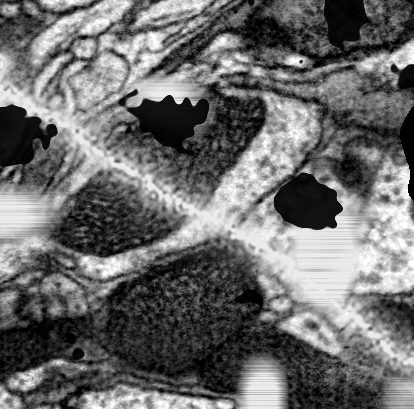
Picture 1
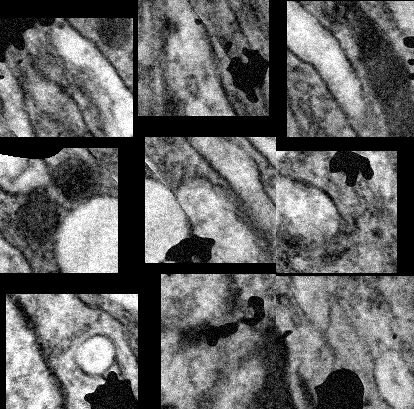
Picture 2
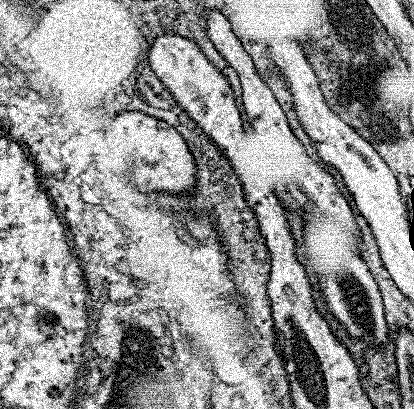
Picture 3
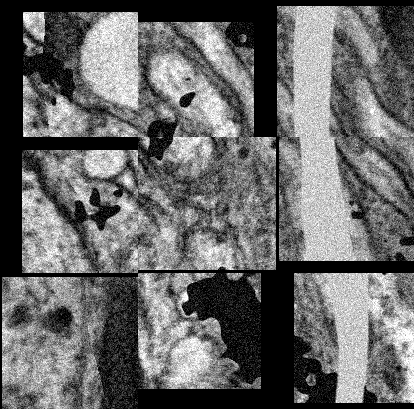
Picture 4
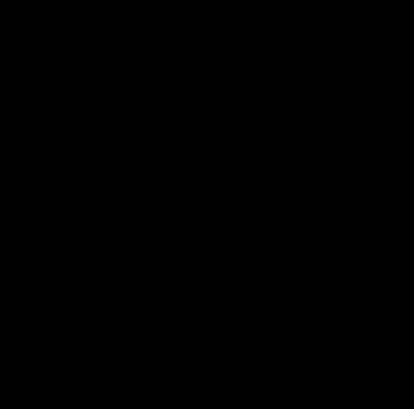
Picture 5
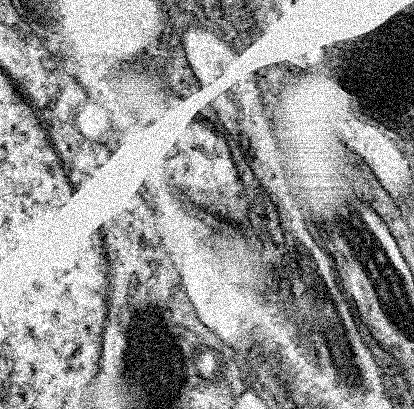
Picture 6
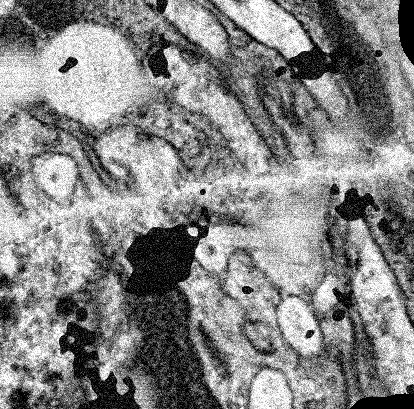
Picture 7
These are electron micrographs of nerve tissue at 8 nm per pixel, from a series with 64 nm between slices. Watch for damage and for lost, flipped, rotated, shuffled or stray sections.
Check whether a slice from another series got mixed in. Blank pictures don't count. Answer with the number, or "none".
1

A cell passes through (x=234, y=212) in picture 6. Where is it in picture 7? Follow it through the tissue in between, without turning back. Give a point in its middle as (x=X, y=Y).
(x=143, y=161)

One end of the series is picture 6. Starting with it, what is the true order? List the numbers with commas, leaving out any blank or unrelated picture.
6, 3, 4, 2, 7

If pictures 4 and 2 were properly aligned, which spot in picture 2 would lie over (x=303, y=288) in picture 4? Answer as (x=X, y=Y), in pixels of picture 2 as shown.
(x=148, y=67)

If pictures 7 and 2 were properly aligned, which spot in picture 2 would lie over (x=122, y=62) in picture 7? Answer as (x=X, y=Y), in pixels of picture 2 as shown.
(x=171, y=219)

